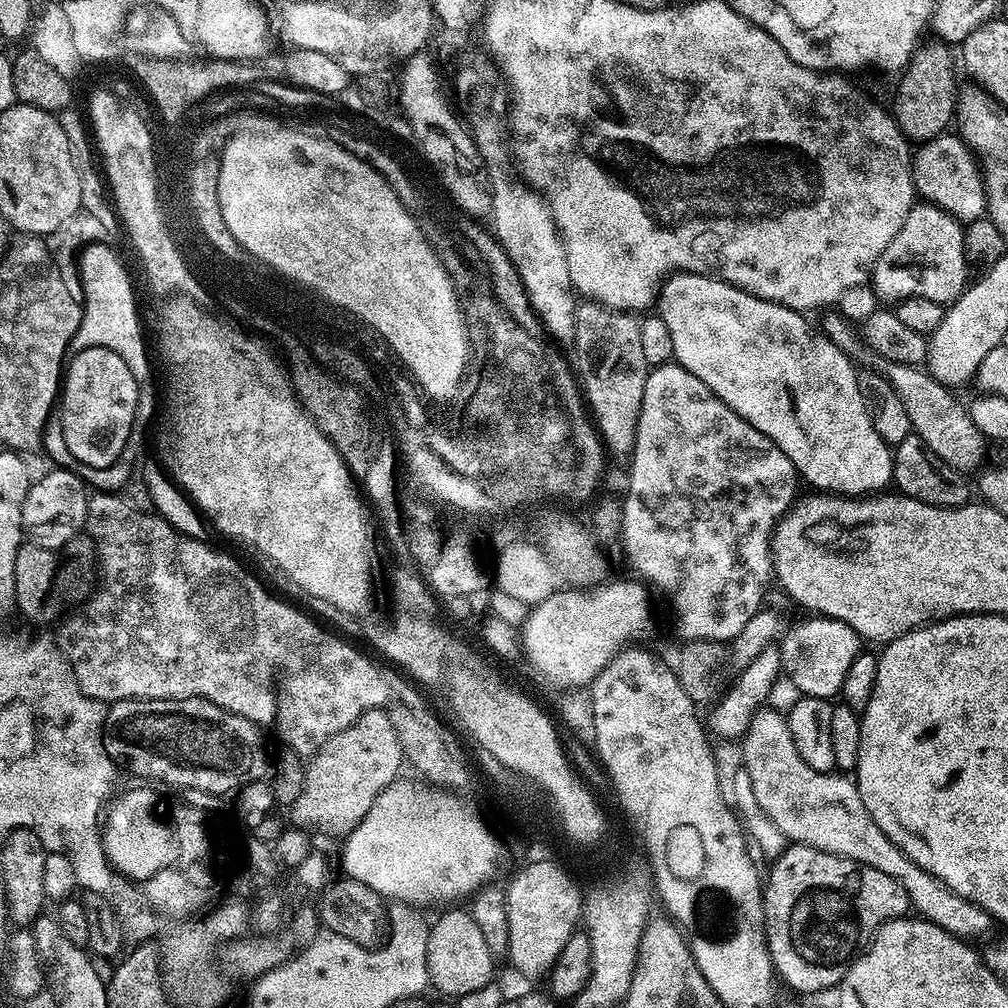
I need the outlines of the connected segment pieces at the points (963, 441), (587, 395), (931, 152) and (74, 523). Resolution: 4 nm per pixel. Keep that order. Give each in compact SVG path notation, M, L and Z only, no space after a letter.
M888 364L886 380L906 406L912 431L937 461L945 460L952 468L972 468L983 454L986 441L968 416L967 407L951 396L949 389L929 376L923 367L910 364Z
M584 302L576 309L576 328L570 341L571 347L576 347L576 357L570 360L570 364L578 377L590 416L592 412L594 427L607 455L617 465L623 466L632 459L642 394L646 390L646 378L650 371L648 356L644 353L644 336L636 319L635 315L607 308L597 302Z
M941 134L933 140L923 141L919 148L912 161L912 180L916 183L917 193L925 201L936 203L940 208L945 208L947 212L961 222L981 219L985 215L988 206L988 193L981 165L978 163L978 160L976 164L975 158L972 157L974 155L973 149L956 134Z
M53 467L41 480L33 479L28 485L26 502L22 502L24 535L37 549L63 549L70 541L85 531L88 523L89 485L67 468Z

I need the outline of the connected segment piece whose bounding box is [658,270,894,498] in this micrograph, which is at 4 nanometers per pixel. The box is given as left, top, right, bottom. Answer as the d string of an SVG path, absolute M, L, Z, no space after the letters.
M681 270L669 275L661 283L658 293L658 308L660 304L660 320L664 323L664 328L668 331L668 340L672 343L672 352L675 363L680 364L694 378L698 378L718 397L723 404L730 406L734 414L738 414L754 430L761 432L796 468L797 477L809 484L809 489L820 494L835 494L840 498L868 498L873 494L880 494L885 491L887 484L893 483L892 478L892 457L893 449L885 440L881 439L878 430L874 430L874 422L868 413L868 402L865 389L862 387L862 380L856 377L856 368L851 364L849 355L828 340L822 334L815 336L812 328L807 324L805 317L801 313L795 312L792 308L787 308L781 304L775 304L769 300L762 300L757 296L751 296L748 292L743 292L741 288L736 288L732 284L725 283L710 276L701 276L696 270Z

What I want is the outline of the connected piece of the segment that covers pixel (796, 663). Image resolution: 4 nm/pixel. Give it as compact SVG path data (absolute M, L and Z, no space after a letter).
M813 615L812 620L790 627L779 641L780 666L783 675L797 688L801 697L831 701L841 695L840 687L846 672L857 655L862 652L860 635L846 622L831 620L828 616Z

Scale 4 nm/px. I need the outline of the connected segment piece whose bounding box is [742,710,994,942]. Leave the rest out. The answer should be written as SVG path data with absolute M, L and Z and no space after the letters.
M761 710L754 714L746 734L742 738L744 744L744 762L742 768L749 772L754 798L757 805L765 812L766 818L777 829L779 835L785 841L792 844L805 844L814 850L822 850L826 854L834 854L842 858L850 858L859 864L874 866L874 870L882 870L882 874L890 874L906 890L909 905L917 908L923 919L930 921L934 926L946 930L952 936L959 936L965 942L976 942L979 936L988 932L988 927L994 924L991 916L986 910L982 910L974 902L954 894L945 884L941 884L938 878L934 878L922 866L918 866L909 859L905 852L894 847L890 838L878 830L878 822L870 818L866 806L862 806L862 798L856 789L855 779L844 774L833 774L832 772L819 772L814 766L808 766L802 760L798 749L794 746L794 739L791 738L790 726L783 715L776 712Z

